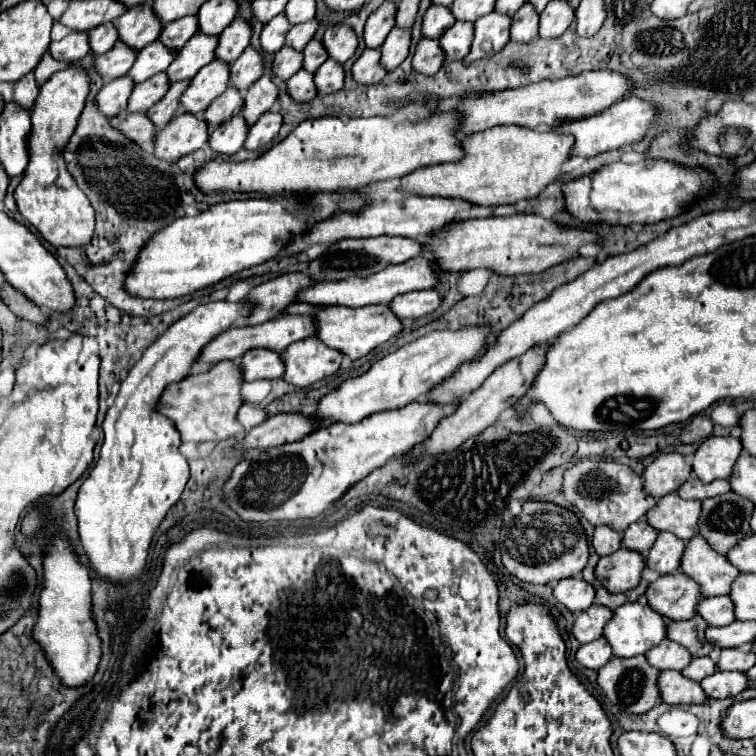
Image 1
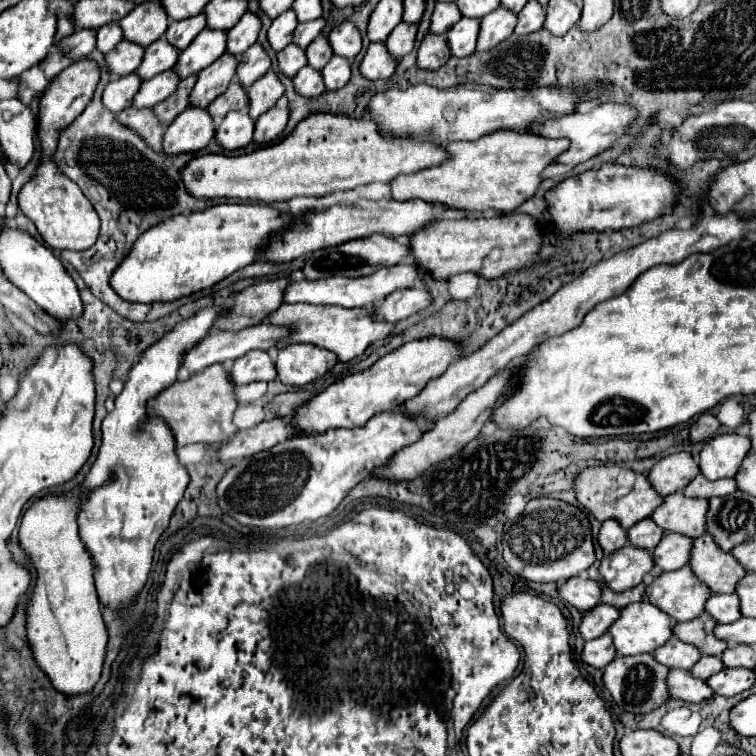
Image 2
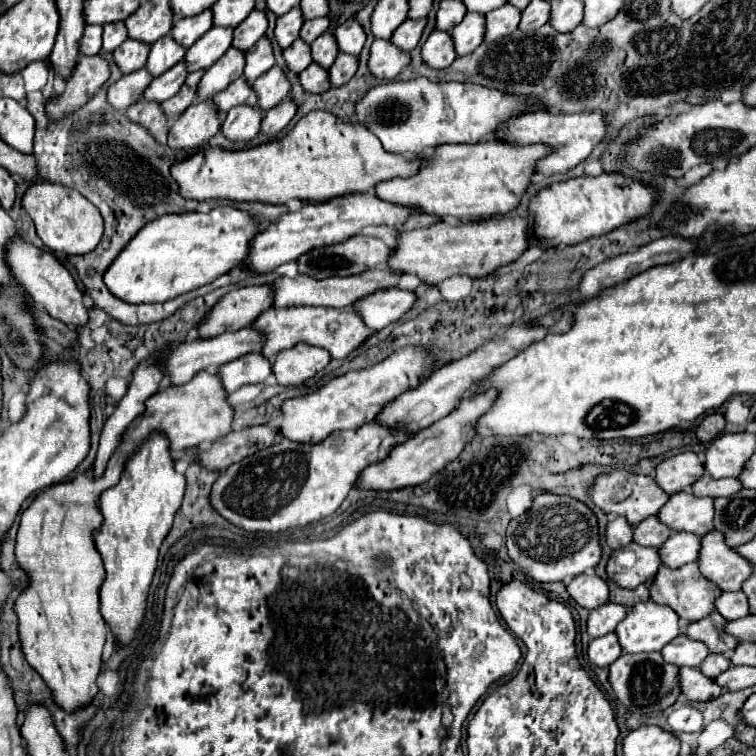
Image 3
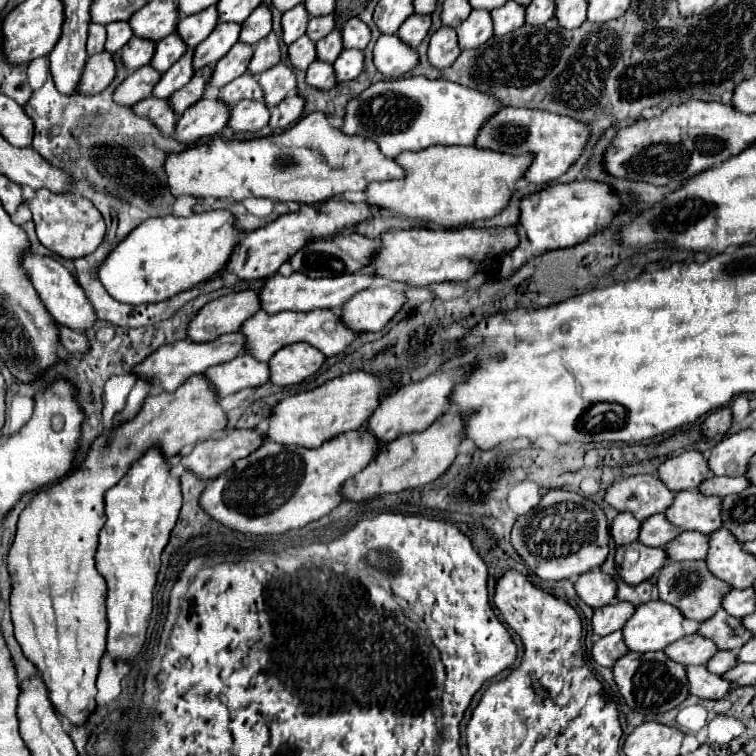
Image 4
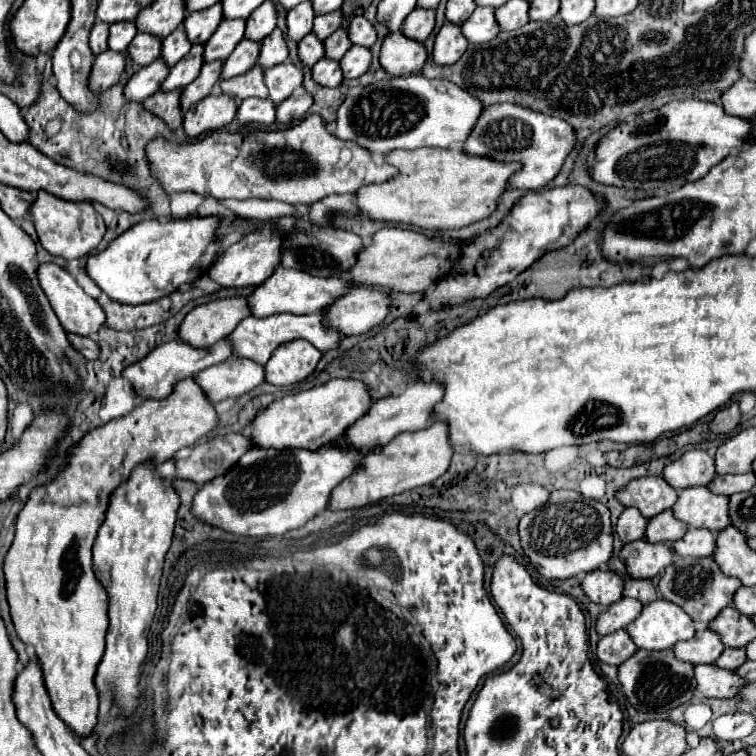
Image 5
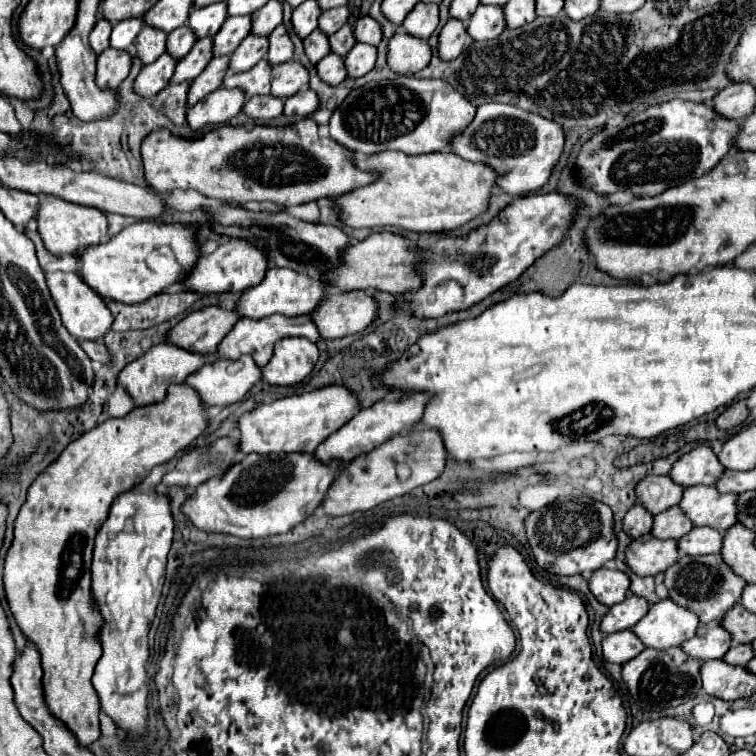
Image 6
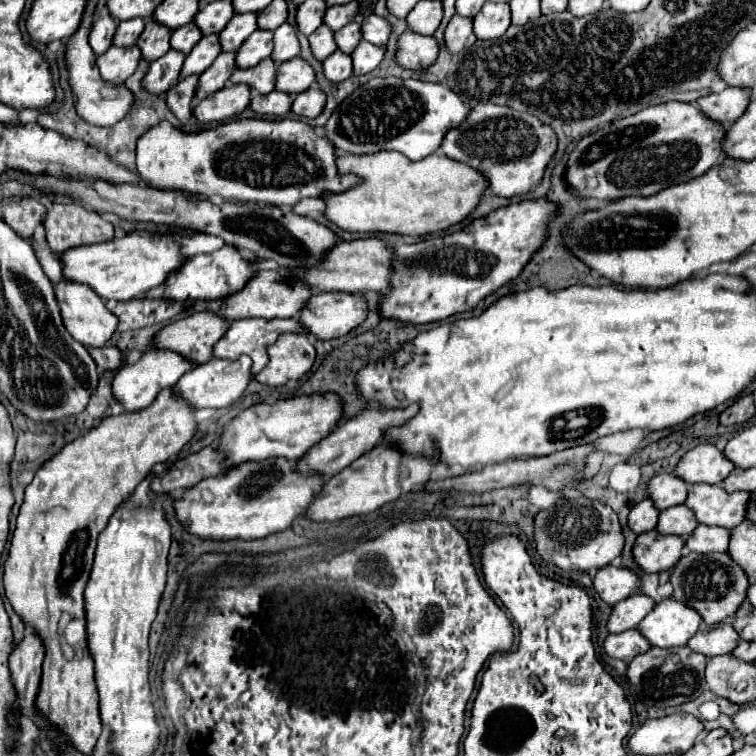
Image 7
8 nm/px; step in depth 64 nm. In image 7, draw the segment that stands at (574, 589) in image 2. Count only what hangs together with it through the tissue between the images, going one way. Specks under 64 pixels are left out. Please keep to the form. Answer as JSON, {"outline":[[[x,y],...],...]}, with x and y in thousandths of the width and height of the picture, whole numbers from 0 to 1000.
{"outline":[[[823,749],[794,751],[786,762],[786,780],[804,802],[812,802],[844,783],[844,759]]]}

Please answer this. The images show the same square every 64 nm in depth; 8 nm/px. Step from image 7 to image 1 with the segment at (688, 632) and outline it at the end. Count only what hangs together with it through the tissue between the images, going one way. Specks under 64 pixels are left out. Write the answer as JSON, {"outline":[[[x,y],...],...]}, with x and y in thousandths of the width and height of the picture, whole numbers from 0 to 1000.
{"outline":[[[823,799],[810,810],[796,841],[804,847],[812,868],[833,870],[870,854],[881,844],[881,823],[857,799]]]}

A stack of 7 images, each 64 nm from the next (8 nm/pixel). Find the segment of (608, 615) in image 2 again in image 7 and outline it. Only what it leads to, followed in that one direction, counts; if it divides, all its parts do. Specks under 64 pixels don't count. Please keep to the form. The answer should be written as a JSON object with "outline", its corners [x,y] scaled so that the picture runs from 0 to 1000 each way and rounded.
{"outline":[[[836,786],[828,794],[823,794],[820,799],[815,799],[804,815],[802,831],[804,836],[825,836],[833,831],[841,831],[847,825],[847,820],[868,802],[865,794],[857,794],[857,788],[852,786]]]}

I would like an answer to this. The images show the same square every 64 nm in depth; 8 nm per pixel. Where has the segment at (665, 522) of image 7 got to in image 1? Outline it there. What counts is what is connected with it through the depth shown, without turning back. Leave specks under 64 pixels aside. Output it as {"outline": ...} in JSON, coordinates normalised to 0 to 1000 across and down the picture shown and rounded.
{"outline":[[[844,688],[839,693],[833,693],[825,706],[823,706],[823,720],[833,728],[841,728],[852,735],[852,730],[857,730],[857,725],[862,725],[868,714],[868,701],[854,693],[854,688]]]}

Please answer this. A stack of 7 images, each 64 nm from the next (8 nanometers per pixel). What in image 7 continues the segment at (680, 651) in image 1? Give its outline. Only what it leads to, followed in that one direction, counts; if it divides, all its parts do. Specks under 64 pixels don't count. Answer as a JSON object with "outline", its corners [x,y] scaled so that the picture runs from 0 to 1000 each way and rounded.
{"outline":[[[963,823],[950,825],[944,831],[939,831],[937,836],[926,833],[921,841],[915,841],[915,847],[910,847],[910,857],[915,862],[931,865],[934,870],[966,865],[974,857],[974,852],[976,852],[974,833]]]}

